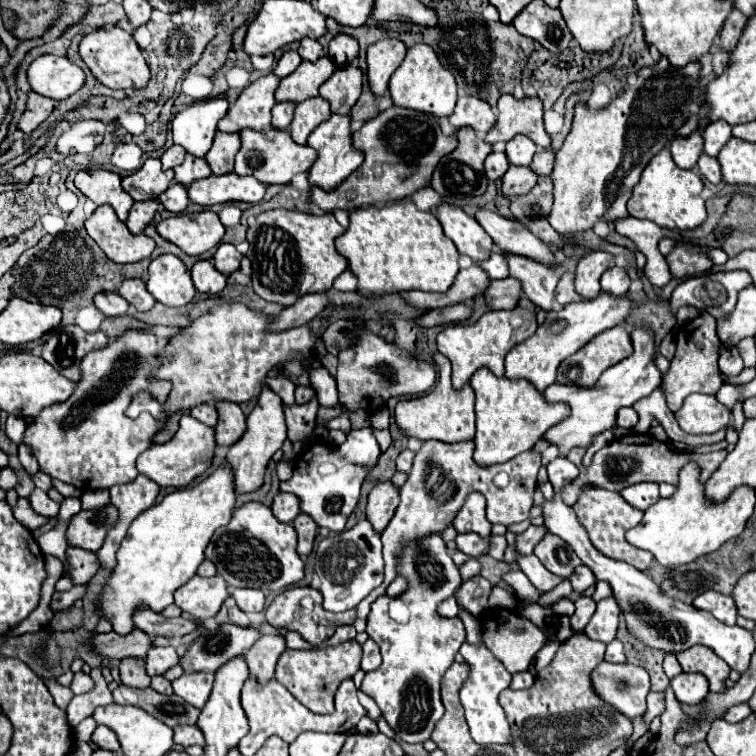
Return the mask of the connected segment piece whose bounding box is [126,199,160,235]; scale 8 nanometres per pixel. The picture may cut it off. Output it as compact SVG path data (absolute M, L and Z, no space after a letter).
M136 201L132 205L132 211L130 211L130 217L126 221L126 227L136 235L136 233L142 233L146 229L146 225L154 219L156 211L158 211L158 201Z

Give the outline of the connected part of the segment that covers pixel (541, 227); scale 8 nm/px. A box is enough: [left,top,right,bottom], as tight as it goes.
[510,177,564,245]

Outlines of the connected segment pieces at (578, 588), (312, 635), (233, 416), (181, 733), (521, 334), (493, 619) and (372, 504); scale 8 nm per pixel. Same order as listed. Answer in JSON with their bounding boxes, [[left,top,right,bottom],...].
[[570,565,596,593],[266,587,356,647],[216,401,246,445],[174,725,204,747],[438,297,536,389],[482,609,548,673],[366,481,398,533]]

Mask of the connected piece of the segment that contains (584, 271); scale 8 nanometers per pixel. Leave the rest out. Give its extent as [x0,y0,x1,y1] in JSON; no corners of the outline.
[576,251,614,299]

